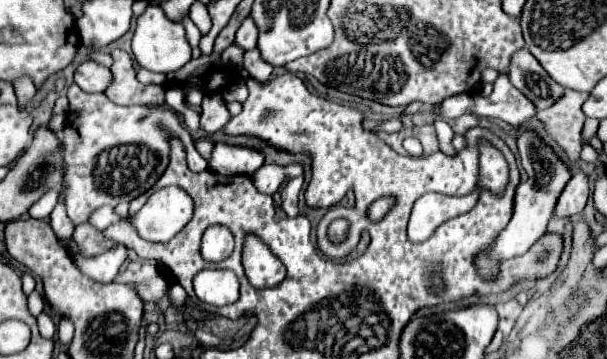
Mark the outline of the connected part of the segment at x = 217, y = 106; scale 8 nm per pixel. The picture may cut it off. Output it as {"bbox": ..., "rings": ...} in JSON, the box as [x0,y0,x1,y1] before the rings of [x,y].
{"bbox":[200,92,230,134],"rings":[[[208,92],[202,102],[202,114],[200,114],[200,128],[208,134],[218,132],[226,122],[230,120],[230,113],[220,96],[220,92]]]}

